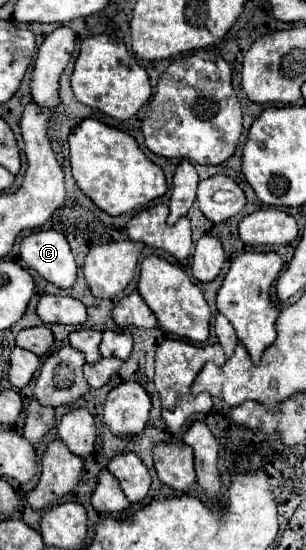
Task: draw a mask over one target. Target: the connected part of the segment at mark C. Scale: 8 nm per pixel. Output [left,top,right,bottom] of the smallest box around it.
[21,230,77,288]

